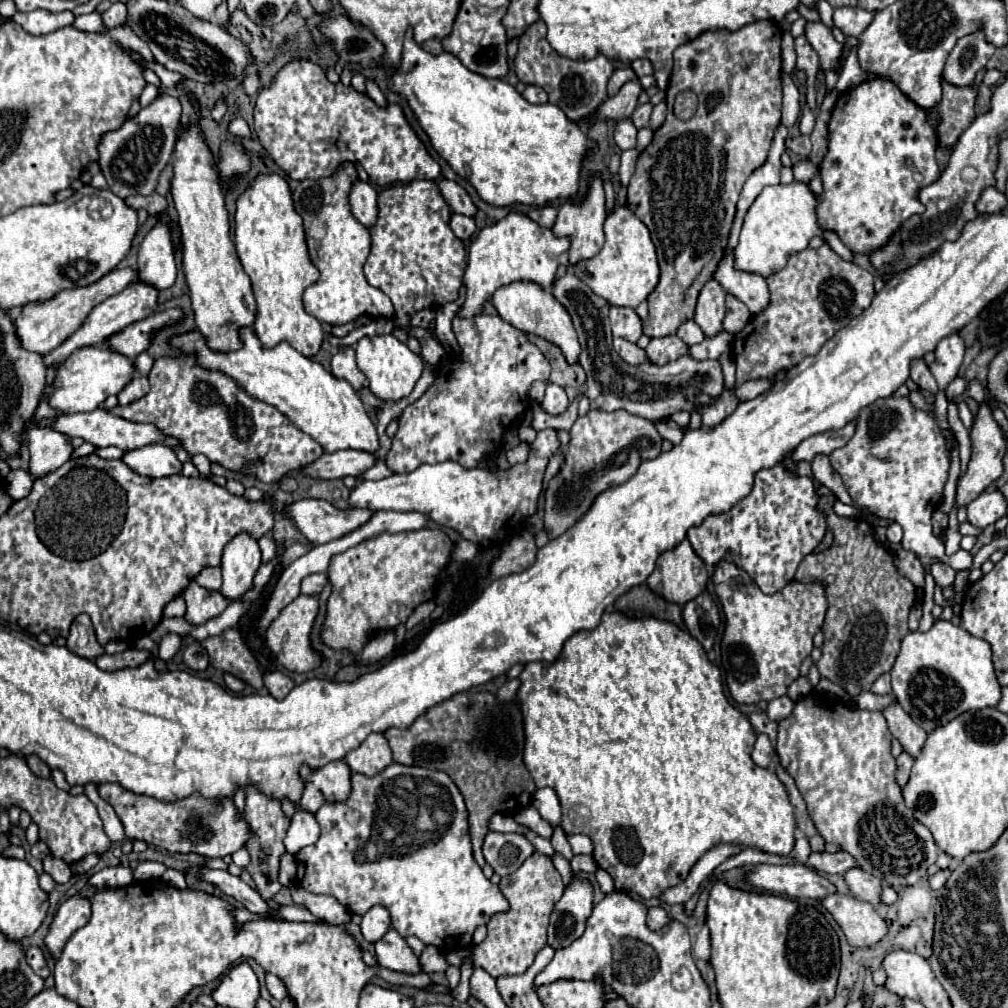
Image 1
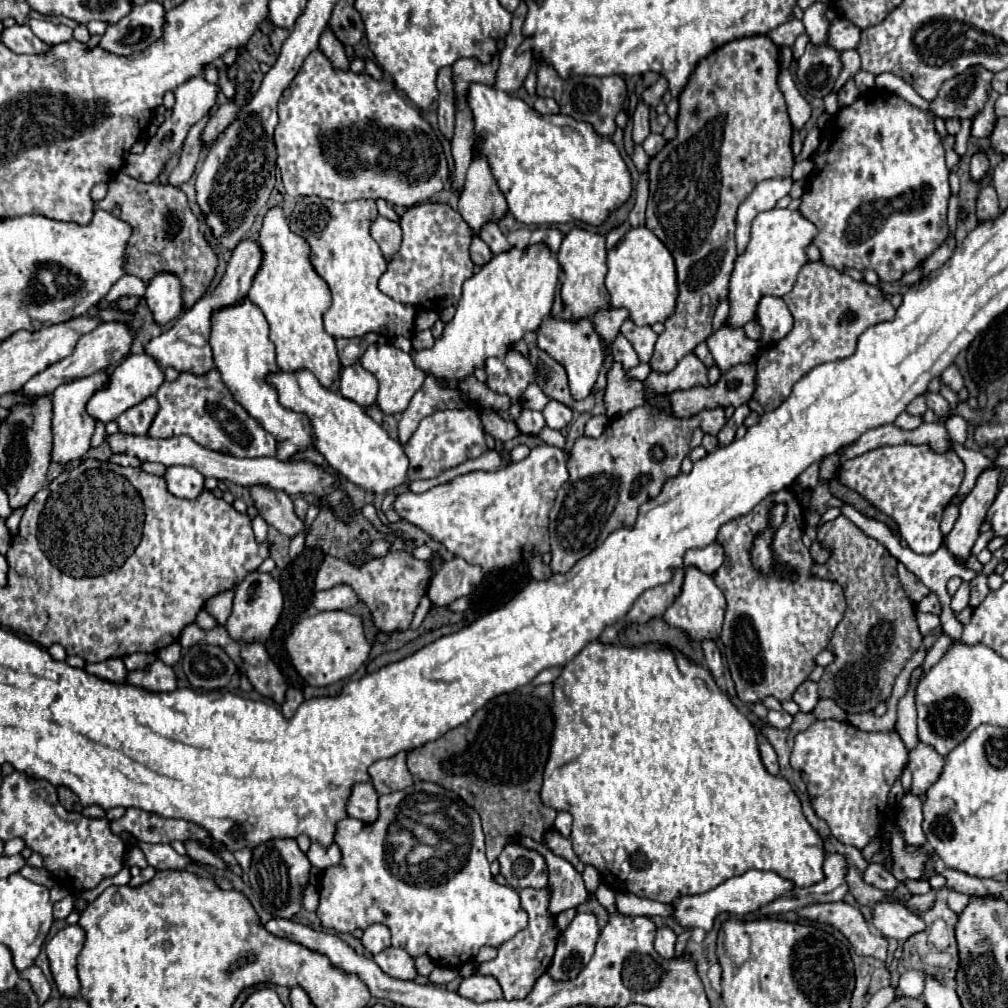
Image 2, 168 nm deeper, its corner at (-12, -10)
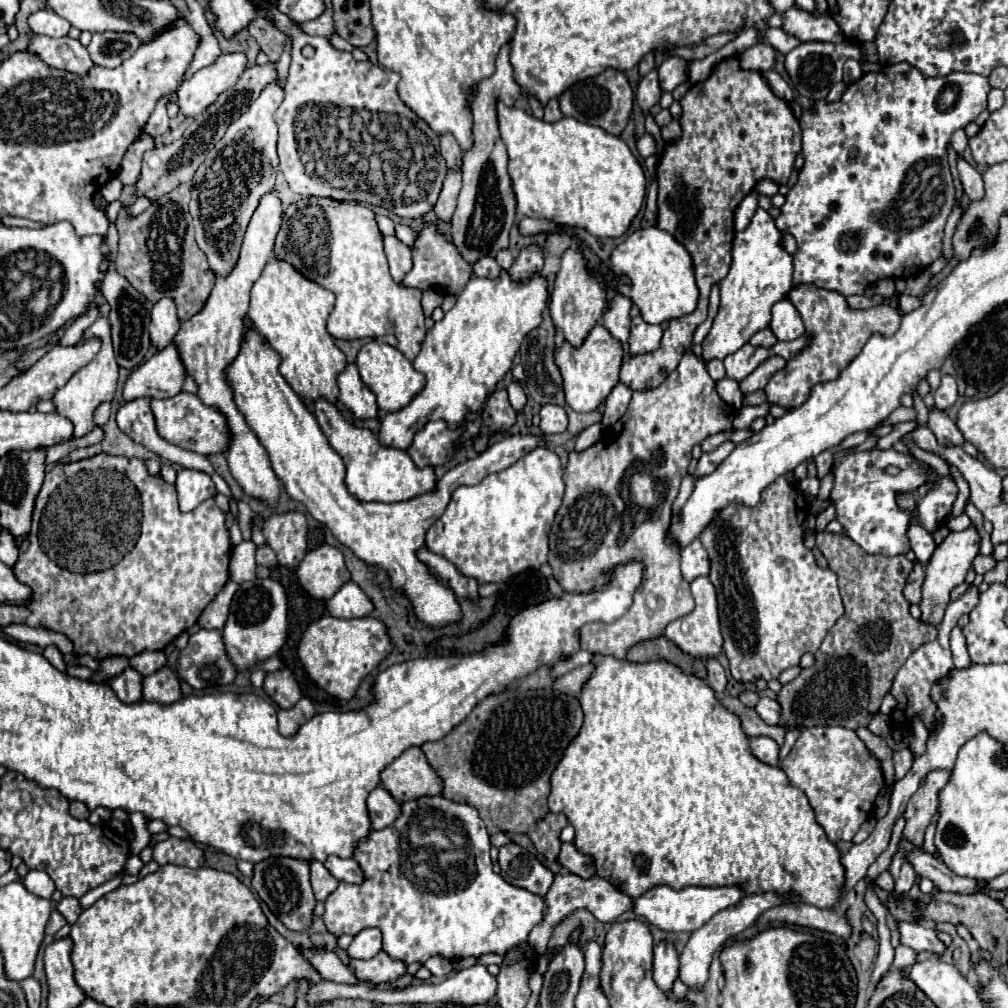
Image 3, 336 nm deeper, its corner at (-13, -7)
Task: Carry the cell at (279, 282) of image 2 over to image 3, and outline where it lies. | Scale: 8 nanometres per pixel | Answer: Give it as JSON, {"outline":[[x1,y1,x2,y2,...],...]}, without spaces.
{"outline":[[270,260,262,276,252,286,248,318,268,344,282,356,280,374,306,404,326,398,336,402,336,376,346,366,346,356,334,346,334,338,326,332,326,318,334,308,334,296,314,280,302,276,286,260]]}

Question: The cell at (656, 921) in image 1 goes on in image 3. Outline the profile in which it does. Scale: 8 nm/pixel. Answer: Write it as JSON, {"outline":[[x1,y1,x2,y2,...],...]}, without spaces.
{"outline":[[660,940,654,946,654,980,662,990,670,990,678,976,678,952,672,942]]}

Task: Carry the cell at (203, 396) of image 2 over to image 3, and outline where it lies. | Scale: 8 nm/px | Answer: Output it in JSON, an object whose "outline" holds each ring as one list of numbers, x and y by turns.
{"outline":[[180,392,180,394,172,396,172,398,152,400,152,412,154,412,154,418,156,418,158,434,166,442,176,444,176,446,186,448,186,450,192,450,196,454,206,454,206,456,208,454,228,452,232,434,230,434,226,416,216,406,202,404,196,394]]}

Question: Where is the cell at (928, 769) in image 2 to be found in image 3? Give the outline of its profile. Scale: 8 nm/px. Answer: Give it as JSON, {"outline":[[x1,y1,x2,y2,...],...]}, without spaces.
{"outline":[[932,770,924,776,920,788,916,790,916,794,910,798,908,808,904,812,906,816,906,828,904,828,904,836,908,840,912,840,914,844,922,844,924,840,924,830,930,824,932,816,936,814,938,808,938,792,940,788,944,788,944,784,948,782,950,770]]}

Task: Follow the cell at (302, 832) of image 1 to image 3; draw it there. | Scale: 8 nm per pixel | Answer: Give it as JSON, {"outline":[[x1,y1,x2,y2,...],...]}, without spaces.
{"outline":[[328,856,328,860,324,862,324,866,332,872,332,876,336,880,344,880,344,882,360,882,362,880,362,872,360,866,356,864,354,858,338,858,338,856]]}

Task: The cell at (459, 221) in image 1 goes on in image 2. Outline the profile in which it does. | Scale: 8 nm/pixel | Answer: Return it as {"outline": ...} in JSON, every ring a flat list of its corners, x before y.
{"outline":[[473,237,473,243,471,243,471,261,477,265,477,267,483,267,491,261,491,249,479,239,479,237]]}

